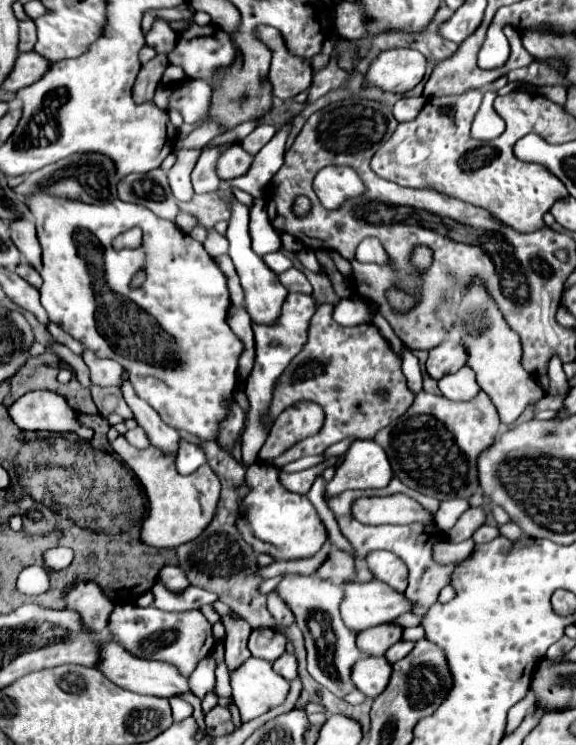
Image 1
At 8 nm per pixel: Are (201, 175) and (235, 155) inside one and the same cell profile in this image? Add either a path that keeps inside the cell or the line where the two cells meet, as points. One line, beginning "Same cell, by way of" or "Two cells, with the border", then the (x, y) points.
Two cells, with the border (225, 183), (221, 179), (221, 176), (218, 176), (217, 163), (218, 158), (220, 158), (220, 156), (222, 156), (222, 154), (232, 145)

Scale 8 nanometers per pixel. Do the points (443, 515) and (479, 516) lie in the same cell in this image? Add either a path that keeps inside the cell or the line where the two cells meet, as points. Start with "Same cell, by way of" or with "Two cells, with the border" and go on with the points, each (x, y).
Two cells, with the border (447, 532), (450, 532), (450, 528), (456, 524), (458, 518), (471, 507)

